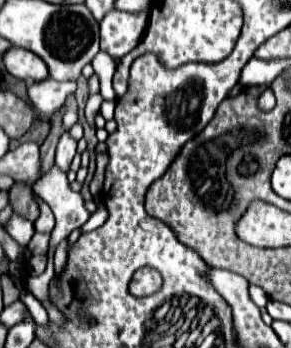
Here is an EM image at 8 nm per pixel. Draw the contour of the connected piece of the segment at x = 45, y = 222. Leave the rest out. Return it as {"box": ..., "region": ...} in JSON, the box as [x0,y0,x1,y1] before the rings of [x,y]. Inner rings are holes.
{"box":[35,198,55,234],"region":[[[39,198],[39,208],[41,208],[41,216],[35,220],[35,228],[37,228],[37,232],[41,232],[41,234],[51,232],[53,226],[55,226],[55,216],[53,216],[51,208],[49,208],[41,198]]]}

